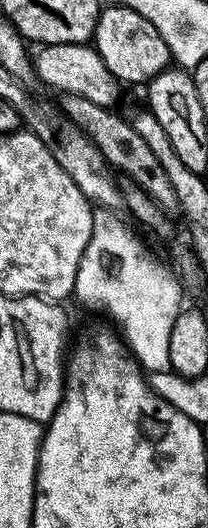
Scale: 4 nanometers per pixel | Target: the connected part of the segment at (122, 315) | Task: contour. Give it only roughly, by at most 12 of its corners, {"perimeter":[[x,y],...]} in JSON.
{"perimeter":[[94,209],[73,294],[106,310],[146,371],[167,366],[183,287]]}

